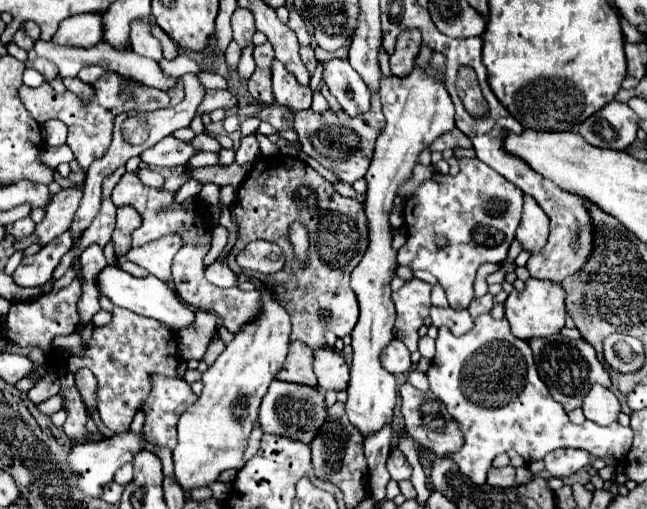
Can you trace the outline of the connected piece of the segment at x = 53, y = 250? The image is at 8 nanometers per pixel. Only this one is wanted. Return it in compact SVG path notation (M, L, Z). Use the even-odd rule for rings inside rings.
M65 231L55 241L47 243L39 253L25 257L13 273L13 281L21 287L43 287L51 279L61 257L71 249L71 245L71 233Z

